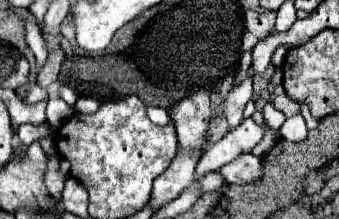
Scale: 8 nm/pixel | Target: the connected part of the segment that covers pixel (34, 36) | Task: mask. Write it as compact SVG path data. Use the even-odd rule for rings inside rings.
M31 17L25 19L25 21L27 21L27 23L25 23L25 27L27 27L27 43L29 43L29 47L33 49L33 53L35 53L35 57L37 57L37 65L35 65L35 69L33 69L31 75L29 75L29 83L35 83L35 77L37 77L37 73L39 73L39 69L43 67L43 63L45 63L45 59L47 59L47 53L45 53L41 29L37 27L37 23L35 23Z

